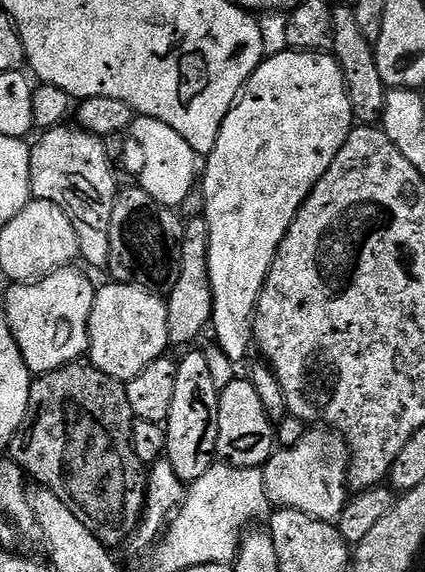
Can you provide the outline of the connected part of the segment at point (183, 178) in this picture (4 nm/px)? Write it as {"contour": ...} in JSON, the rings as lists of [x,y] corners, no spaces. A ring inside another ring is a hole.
{"contour":[[[135,115],[134,123],[130,125],[129,135],[134,136],[139,150],[142,151],[141,188],[152,198],[156,198],[160,206],[181,209],[181,204],[183,203],[183,207],[191,199],[190,191],[193,188],[195,191],[196,177],[200,172],[200,160],[192,150],[192,146],[188,146],[188,142],[184,142],[184,138],[180,138],[180,134],[172,130],[172,126],[147,116]]]}

